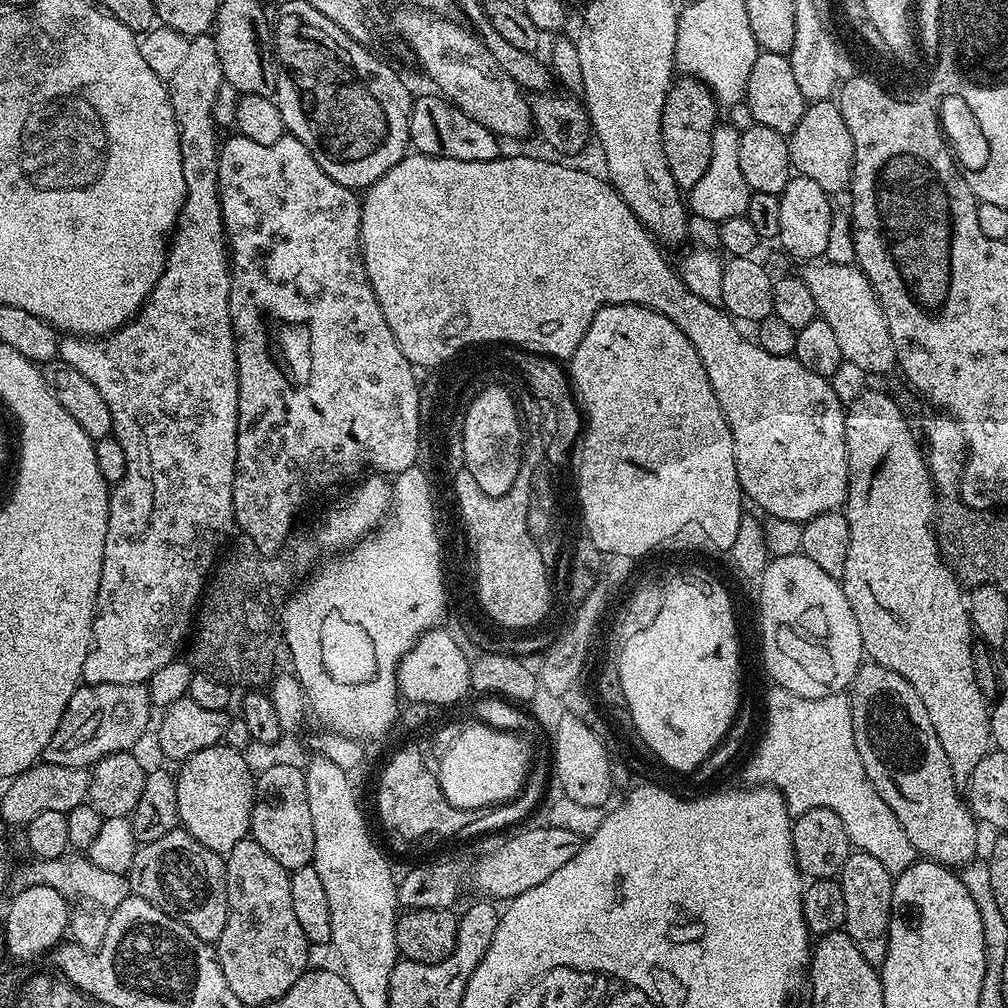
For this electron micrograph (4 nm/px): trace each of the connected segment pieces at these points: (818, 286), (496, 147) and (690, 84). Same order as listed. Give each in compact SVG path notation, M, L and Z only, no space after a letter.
M812 262L802 275L810 294L816 299L817 313L830 322L838 338L845 361L858 366L865 374L888 372L897 367L894 342L890 338L890 326L880 305L880 299L864 271L856 264L829 264Z
M440 94L415 97L410 114L411 147L421 156L445 156L462 162L490 162L502 155L501 137L482 126Z
M680 78L668 89L660 129L670 174L675 174L676 168L680 168L680 172L692 172L692 168L700 168L700 172L706 174L710 166L712 135L718 123L716 108L718 109L718 101L712 95L712 89L701 80Z

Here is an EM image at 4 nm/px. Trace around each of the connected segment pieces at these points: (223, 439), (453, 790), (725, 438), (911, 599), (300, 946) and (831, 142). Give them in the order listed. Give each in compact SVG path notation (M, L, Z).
M153 27L151 32L143 33L140 40L140 53L146 58L146 66L158 74L158 78L168 87L168 97L174 106L174 118L180 127L180 149L182 150L182 178L186 178L186 194L180 216L176 220L176 230L170 237L168 260L164 264L164 273L158 278L154 290L144 301L144 307L116 332L109 336L73 336L65 335L59 341L59 359L66 361L78 374L90 378L94 386L106 398L110 406L112 435L122 442L126 450L126 478L111 489L108 497L108 529L106 530L106 550L102 558L102 578L98 586L96 599L96 617L92 619L92 648L86 654L84 663L85 684L96 683L132 683L143 684L166 662L177 659L180 647L185 647L194 624L194 613L198 601L205 591L206 581L218 560L218 553L225 547L226 541L233 535L236 519L232 505L232 483L236 477L236 431L238 430L238 390L240 379L236 369L236 337L232 335L232 319L228 295L232 278L228 241L224 234L224 219L220 209L220 187L218 186L218 158L220 157L221 137L216 137L216 99L220 88L225 87L222 66L218 62L218 50L211 35L183 36L172 28Z
M477 726L472 732L464 732L464 737L455 739L446 755L438 760L440 786L450 803L461 810L496 806L511 801L520 792L519 788L525 786L526 778L523 775L525 765L522 761L523 745L520 737L506 738L500 729L493 728L487 732L484 726Z
M611 304L598 309L594 314L594 322L590 322L582 342L572 355L570 383L582 413L582 435L578 440L580 461L576 464L574 477L578 482L580 496L584 496L584 513L588 528L592 528L594 545L600 552L605 548L613 548L625 556L630 550L649 548L650 542L660 540L668 532L676 532L676 528L680 528L680 524L685 524L687 520L691 520L702 530L712 532L712 540L732 541L732 536L738 534L738 522L742 515L742 493L738 470L734 466L734 442L730 426L718 406L718 398L710 386L710 378L706 378L706 366L702 366L702 358L698 358L698 350L690 346L690 338L686 338L686 334L682 334L682 330L678 330L678 326L670 322L670 318L637 304Z
M865 390L860 397L853 400L851 404L847 405L844 414L844 425L846 426L846 450L848 451L848 499L846 501L846 515L848 517L848 525L850 526L850 551L846 553L846 566L844 567L842 583L846 598L850 602L850 610L854 610L854 618L858 618L858 630L862 634L862 646L864 647L865 657L867 657L867 659L873 664L881 664L890 670L894 670L898 674L902 674L902 678L906 678L906 682L910 682L910 686L914 686L914 690L918 690L918 698L922 698L922 706L926 706L926 714L930 714L930 722L934 722L934 734L938 734L938 742L942 742L942 750L946 750L946 758L950 762L950 770L954 774L957 785L967 785L968 780L974 774L974 766L978 766L978 762L982 762L982 758L987 756L990 749L993 747L994 741L992 738L992 718L990 715L989 701L986 699L984 691L978 686L978 678L976 677L976 671L974 670L974 658L972 657L974 629L972 627L972 619L970 619L968 616L966 592L960 581L956 579L956 575L954 575L953 572L948 569L948 563L940 557L940 547L936 541L934 521L938 511L938 493L936 489L932 487L932 471L928 469L925 449L922 447L921 441L919 444L919 442L916 441L915 434L908 429L908 424L906 421L904 421L904 416L902 413L900 413L899 406L896 405L895 402L892 401L891 398L888 397L884 392L872 392L872 390Z
M251 838L240 840L238 846L226 853L224 869L228 887L228 917L226 930L222 930L220 939L214 944L216 957L220 959L222 974L226 974L230 990L238 994L245 1006L267 1006L271 1000L282 998L286 990L290 990L290 986L294 986L294 982L298 982L301 974L310 967L310 945L306 934L302 934L302 925L294 915L294 902L290 899L290 872Z
M835 99L817 100L805 107L798 126L787 137L788 153L793 169L799 175L810 178L822 186L822 190L829 194L835 194L849 187L852 183L852 171L854 170L854 142L850 138L850 130L846 127L846 118L842 118L842 110Z

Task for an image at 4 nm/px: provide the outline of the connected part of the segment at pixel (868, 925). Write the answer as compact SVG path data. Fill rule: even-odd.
M849 851L838 877L842 898L846 898L846 918L843 931L858 946L858 951L870 966L883 969L888 953L888 923L892 917L892 886L894 878L869 852Z

